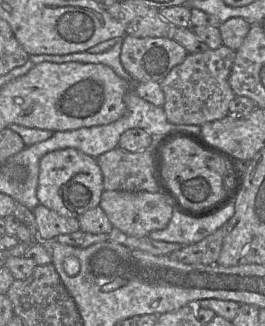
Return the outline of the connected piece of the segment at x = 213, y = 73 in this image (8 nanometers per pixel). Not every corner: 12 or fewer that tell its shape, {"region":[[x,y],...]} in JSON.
{"region":[[235,51],[188,54],[160,82],[167,120],[220,120]]}

